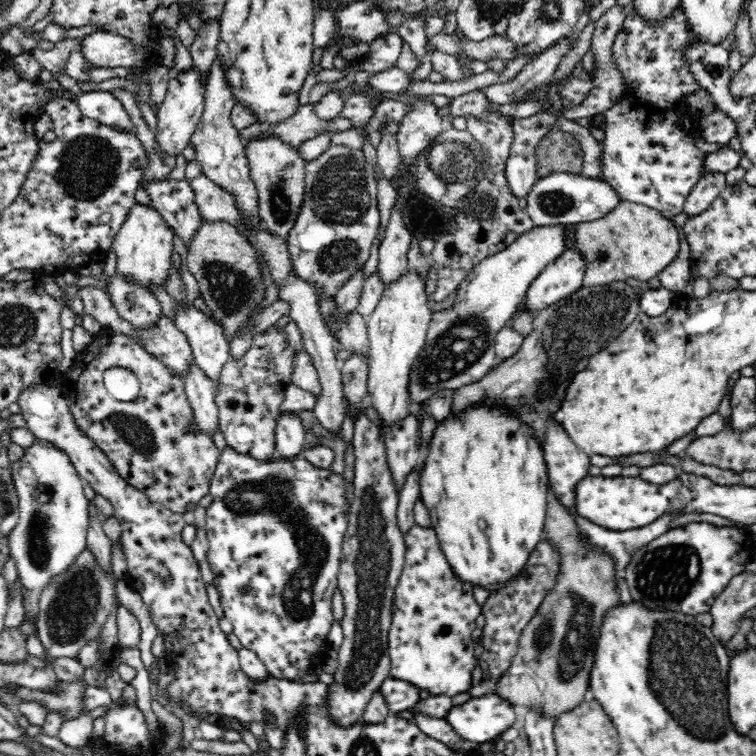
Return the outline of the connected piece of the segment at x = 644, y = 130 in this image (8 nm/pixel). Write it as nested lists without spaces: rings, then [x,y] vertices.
[[[678,6],[672,12],[672,16],[668,16],[662,24],[653,24],[651,20],[642,18],[635,10],[630,10],[612,44],[612,56],[618,69],[622,71],[624,85],[628,84],[628,90],[624,90],[624,94],[614,102],[610,110],[602,112],[602,128],[605,132],[605,139],[602,141],[603,166],[600,177],[596,180],[606,182],[618,194],[620,200],[643,204],[671,221],[682,214],[684,201],[692,188],[700,182],[700,178],[710,174],[704,171],[706,156],[696,147],[694,134],[690,134],[692,130],[686,130],[683,124],[674,124],[674,110],[684,104],[688,94],[701,88],[689,71],[688,63],[683,56],[683,50],[691,42],[698,40],[687,25],[682,7]]]

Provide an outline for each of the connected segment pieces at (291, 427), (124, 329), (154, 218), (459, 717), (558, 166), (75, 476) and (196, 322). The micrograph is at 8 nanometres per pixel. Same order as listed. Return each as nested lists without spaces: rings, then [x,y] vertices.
[[[288,411],[281,412],[276,418],[275,450],[281,454],[282,460],[291,461],[300,456],[307,433],[300,420],[298,415]]]
[[[88,286],[78,290],[78,296],[83,301],[83,314],[93,316],[104,327],[132,336],[134,327],[119,315],[105,290]]]
[[[137,202],[134,205],[120,231],[114,237],[113,249],[117,258],[115,272],[152,291],[155,286],[165,286],[168,279],[168,272],[172,266],[170,257],[173,251],[174,230],[168,227],[160,213],[151,205],[142,205]]]
[[[494,693],[471,698],[462,706],[453,706],[446,722],[464,740],[488,742],[501,736],[516,722],[516,710],[514,705]]]
[[[556,124],[548,136],[540,139],[535,148],[535,156],[539,179],[560,172],[581,175],[583,153],[579,140],[572,133],[558,129]]]
[[[34,438],[33,444],[24,452],[20,460],[10,464],[14,490],[18,495],[18,524],[9,536],[10,555],[16,562],[17,577],[20,580],[23,606],[27,622],[36,622],[38,616],[38,598],[42,590],[54,580],[54,576],[66,572],[78,554],[87,546],[87,528],[89,522],[89,501],[84,495],[81,476],[71,464],[68,455],[47,440]]]
[[[183,301],[177,302],[176,326],[188,337],[192,356],[205,375],[218,385],[220,370],[230,360],[229,342],[224,339],[223,327],[192,304],[184,309]]]

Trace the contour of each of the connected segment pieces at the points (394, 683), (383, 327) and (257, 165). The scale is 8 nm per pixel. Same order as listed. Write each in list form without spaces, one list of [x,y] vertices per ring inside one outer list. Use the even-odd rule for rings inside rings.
[[[387,679],[382,683],[379,690],[384,697],[384,701],[386,701],[389,715],[414,708],[422,700],[420,699],[422,690],[414,687],[414,684],[397,679]]]
[[[408,268],[406,274],[385,288],[378,306],[366,320],[368,325],[369,358],[367,376],[367,396],[371,406],[380,416],[380,429],[384,433],[393,422],[406,418],[414,407],[410,402],[408,380],[414,360],[421,352],[425,342],[429,322],[433,312],[428,307],[426,283],[419,277],[419,272]]]
[[[270,135],[250,140],[245,146],[245,156],[250,166],[251,180],[257,189],[259,217],[266,229],[287,242],[288,233],[296,223],[305,198],[306,162],[296,148]]]

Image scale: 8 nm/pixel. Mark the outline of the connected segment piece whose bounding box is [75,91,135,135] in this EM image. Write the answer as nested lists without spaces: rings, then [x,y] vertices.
[[[110,91],[83,92],[78,95],[75,103],[84,116],[122,131],[130,131],[132,135],[135,134],[128,112],[122,102]]]

